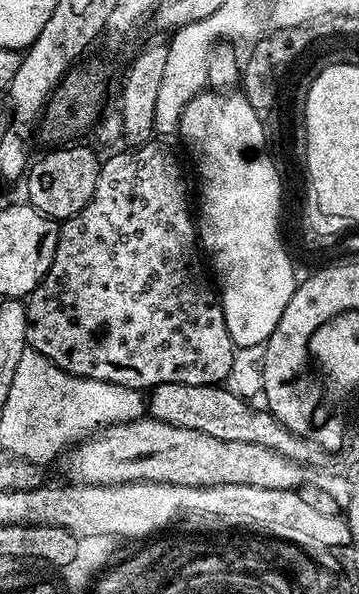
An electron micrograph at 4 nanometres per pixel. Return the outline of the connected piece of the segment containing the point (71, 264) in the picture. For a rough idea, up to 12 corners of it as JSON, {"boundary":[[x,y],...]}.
{"boundary":[[178,156],[102,159],[25,305],[78,378],[218,386],[237,347]]}

